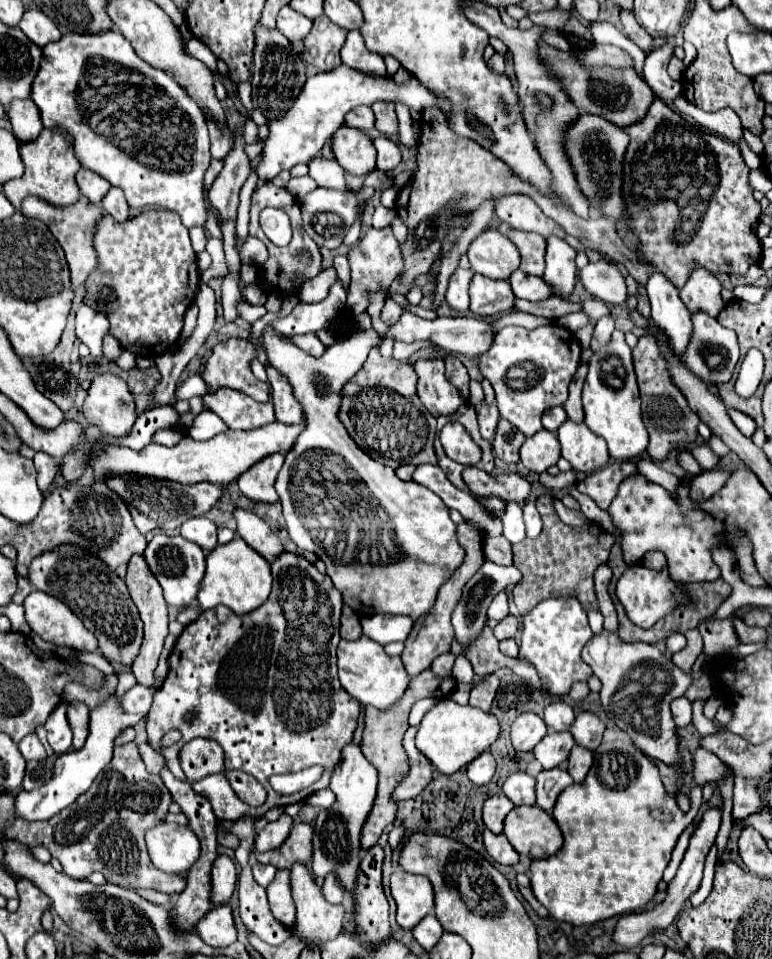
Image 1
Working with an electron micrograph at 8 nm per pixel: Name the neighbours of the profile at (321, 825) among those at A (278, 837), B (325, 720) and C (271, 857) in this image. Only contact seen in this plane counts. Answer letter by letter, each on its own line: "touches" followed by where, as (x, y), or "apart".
A: apart
B: touches (338, 764)
C: touches (312, 841)

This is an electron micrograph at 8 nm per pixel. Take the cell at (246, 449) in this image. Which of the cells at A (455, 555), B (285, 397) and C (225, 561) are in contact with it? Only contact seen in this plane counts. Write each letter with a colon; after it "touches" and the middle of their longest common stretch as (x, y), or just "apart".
A: touches (298, 436)
B: touches (289, 424)
C: apart

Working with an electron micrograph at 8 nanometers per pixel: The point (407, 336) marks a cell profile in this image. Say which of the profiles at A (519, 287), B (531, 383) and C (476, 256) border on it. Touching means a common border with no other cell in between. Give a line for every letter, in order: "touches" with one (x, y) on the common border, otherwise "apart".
A: apart
B: touches (490, 348)
C: apart

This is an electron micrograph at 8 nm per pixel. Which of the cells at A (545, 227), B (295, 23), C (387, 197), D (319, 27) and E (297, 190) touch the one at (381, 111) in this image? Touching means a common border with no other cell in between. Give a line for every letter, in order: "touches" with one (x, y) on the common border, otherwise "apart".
A: apart
B: apart
C: apart
D: apart
E: apart

